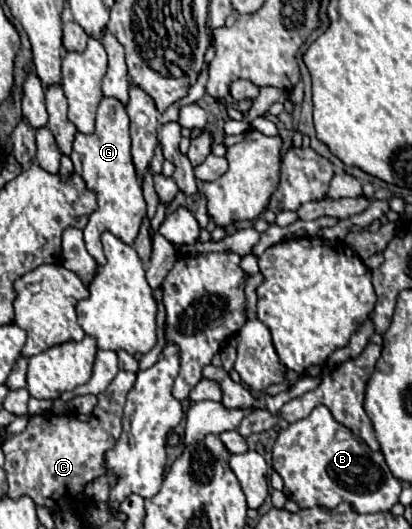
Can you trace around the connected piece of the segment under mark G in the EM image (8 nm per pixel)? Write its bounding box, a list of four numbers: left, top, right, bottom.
[70,98,146,266]

